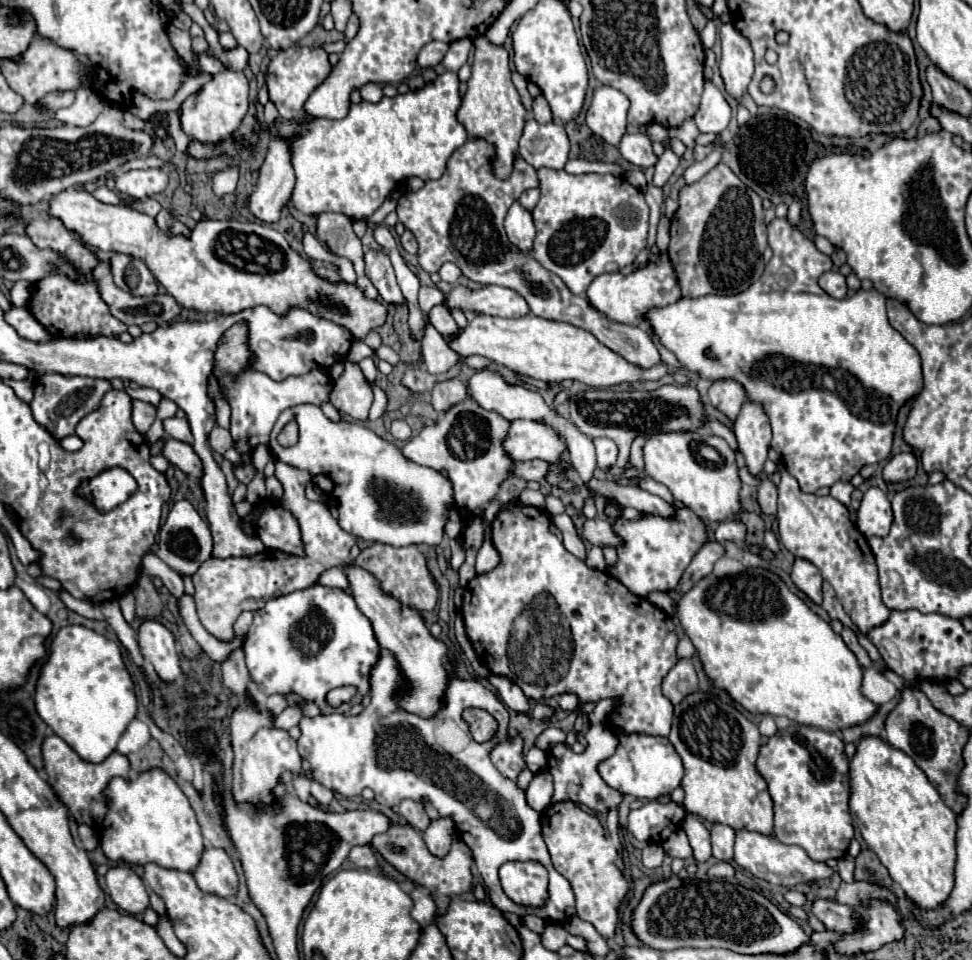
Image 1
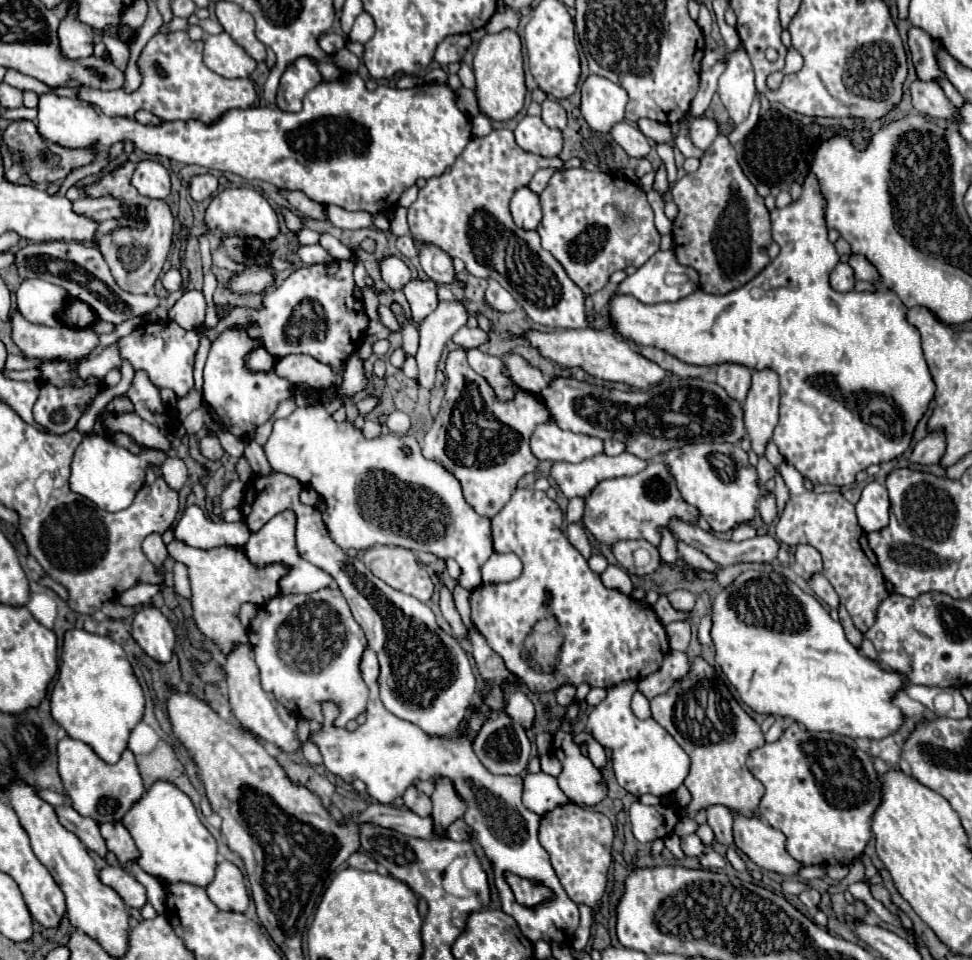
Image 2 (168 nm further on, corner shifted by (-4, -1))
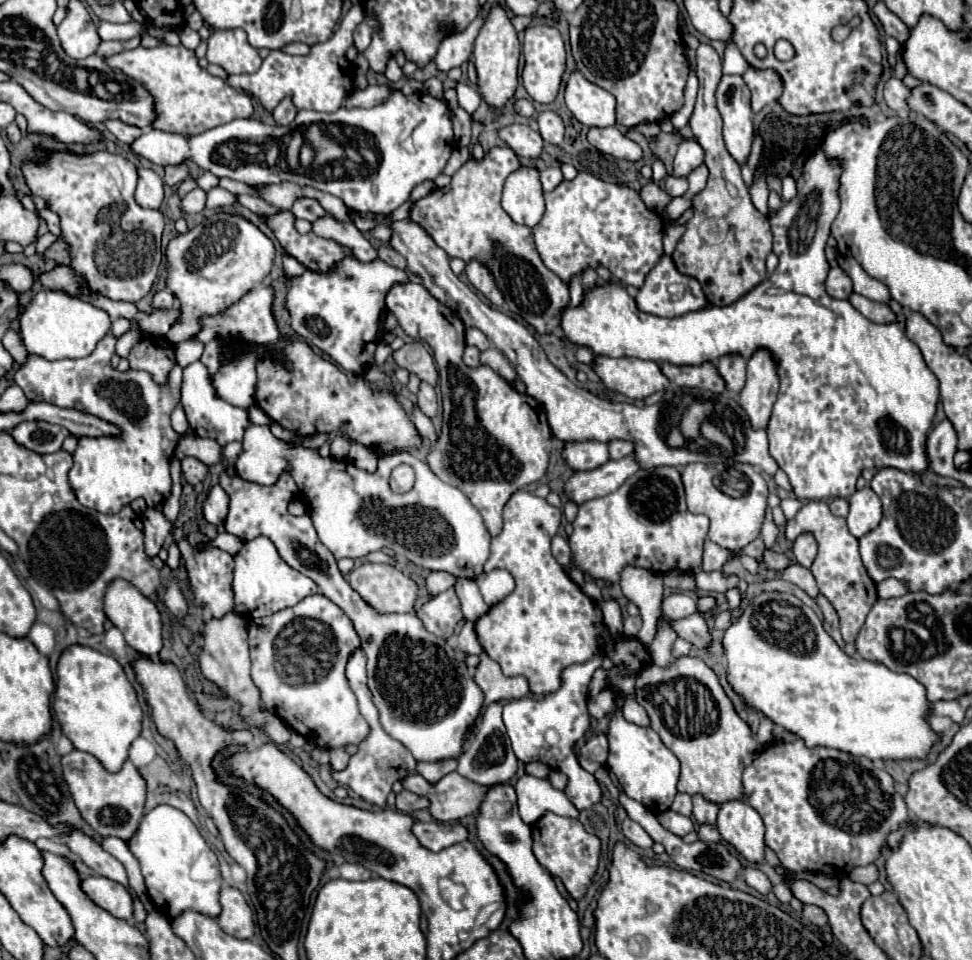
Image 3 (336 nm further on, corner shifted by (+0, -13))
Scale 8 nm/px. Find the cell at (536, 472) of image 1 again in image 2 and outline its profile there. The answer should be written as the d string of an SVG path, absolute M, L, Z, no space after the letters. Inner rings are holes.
M600 453L580 463L554 463L550 469L550 477L558 483L562 493L572 499L584 497L604 479L636 475L646 467L646 463L646 459L638 459L630 453L622 453L618 457Z

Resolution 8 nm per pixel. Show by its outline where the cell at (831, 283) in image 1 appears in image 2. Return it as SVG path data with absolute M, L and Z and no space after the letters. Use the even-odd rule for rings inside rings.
M838 263L834 267L834 271L830 273L830 285L834 291L840 291L840 293L848 293L854 289L854 271L850 265L846 263Z

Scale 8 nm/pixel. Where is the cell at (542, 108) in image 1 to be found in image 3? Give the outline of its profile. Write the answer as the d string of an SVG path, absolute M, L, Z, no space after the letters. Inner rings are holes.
M554 111L540 113L536 117L536 121L538 121L538 127L540 127L540 135L542 135L542 139L546 143L552 143L552 145L562 143L562 139L564 139L564 123L558 117L558 113L554 113Z

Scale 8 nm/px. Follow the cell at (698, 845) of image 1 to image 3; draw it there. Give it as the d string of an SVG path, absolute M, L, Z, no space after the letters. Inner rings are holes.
M708 823L698 825L698 837L700 837L702 841L714 841L714 843L718 843L718 841L722 839L720 833L718 833L718 829L716 829L714 825L708 825Z

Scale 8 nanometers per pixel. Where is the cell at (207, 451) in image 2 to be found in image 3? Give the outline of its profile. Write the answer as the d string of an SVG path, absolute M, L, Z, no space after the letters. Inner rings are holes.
M194 457L182 459L180 465L182 465L182 475L184 475L184 479L186 479L190 485L200 483L200 481L204 479L204 475L208 473L208 467L206 467L204 463L200 463L198 459L194 459Z

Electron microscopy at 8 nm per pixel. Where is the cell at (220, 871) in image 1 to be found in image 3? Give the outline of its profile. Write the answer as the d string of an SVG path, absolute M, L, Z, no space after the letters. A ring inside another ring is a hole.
M222 885L220 903L222 913L216 919L218 925L236 939L250 939L254 935L254 919L242 893L230 885Z

